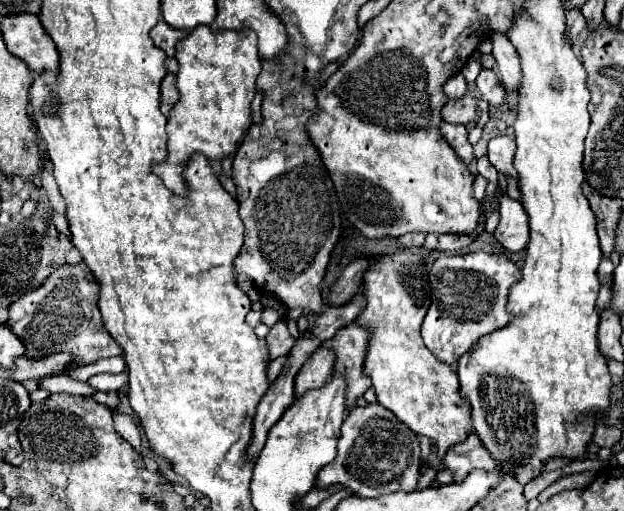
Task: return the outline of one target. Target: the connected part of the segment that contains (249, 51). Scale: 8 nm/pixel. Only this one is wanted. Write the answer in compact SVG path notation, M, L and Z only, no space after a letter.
M197 26L185 40L177 44L177 62L179 62L179 72L177 72L177 88L181 92L179 104L169 114L169 124L167 124L167 134L169 134L169 154L165 162L155 164L157 176L163 178L167 188L179 196L187 196L187 180L183 176L187 162L191 160L193 154L203 154L209 160L223 160L223 158L233 158L243 136L247 134L249 126L253 124L251 120L251 100L255 96L255 80L261 72L261 60L257 54L257 34L249 28L243 30L221 30L213 32L209 26Z

